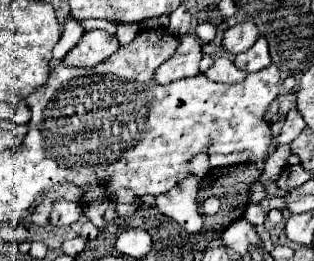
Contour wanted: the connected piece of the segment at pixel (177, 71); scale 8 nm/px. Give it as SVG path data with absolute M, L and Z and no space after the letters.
M182 36L176 54L156 70L154 80L158 84L168 84L168 82L174 82L180 78L200 74L198 64L202 60L202 54L204 54L202 44L198 42L196 36Z

